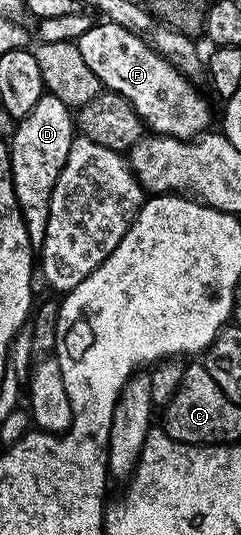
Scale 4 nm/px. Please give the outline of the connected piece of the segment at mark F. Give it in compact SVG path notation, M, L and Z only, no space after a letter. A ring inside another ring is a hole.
M94 23L77 42L79 55L95 71L106 90L127 99L141 117L146 130L184 141L201 136L210 128L209 101L170 61L154 51L139 35L112 23Z

